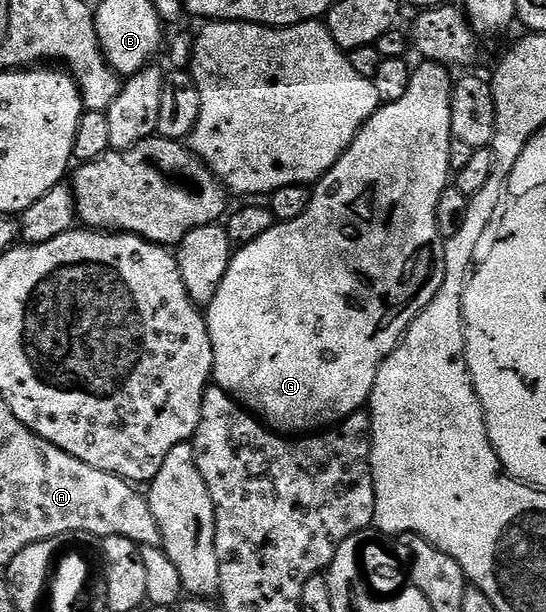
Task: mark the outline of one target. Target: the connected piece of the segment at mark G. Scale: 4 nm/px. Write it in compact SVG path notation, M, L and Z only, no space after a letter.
M421 61L412 72L410 88L406 88L406 96L402 100L394 100L381 105L370 120L354 136L350 148L326 172L312 190L310 208L298 220L281 222L258 236L250 244L239 247L233 253L232 263L228 266L226 276L222 276L222 284L218 284L218 292L214 300L206 308L208 331L214 348L214 368L212 377L215 385L224 389L237 399L245 410L263 420L273 431L284 436L308 436L313 432L323 431L344 421L351 414L359 414L367 407L372 396L374 380L378 376L378 368L390 356L408 330L408 325L416 319L438 296L438 288L444 283L446 264L444 263L445 239L438 232L438 196L450 185L450 148L453 140L450 128L450 100L454 78L449 67L440 66L436 62Z

